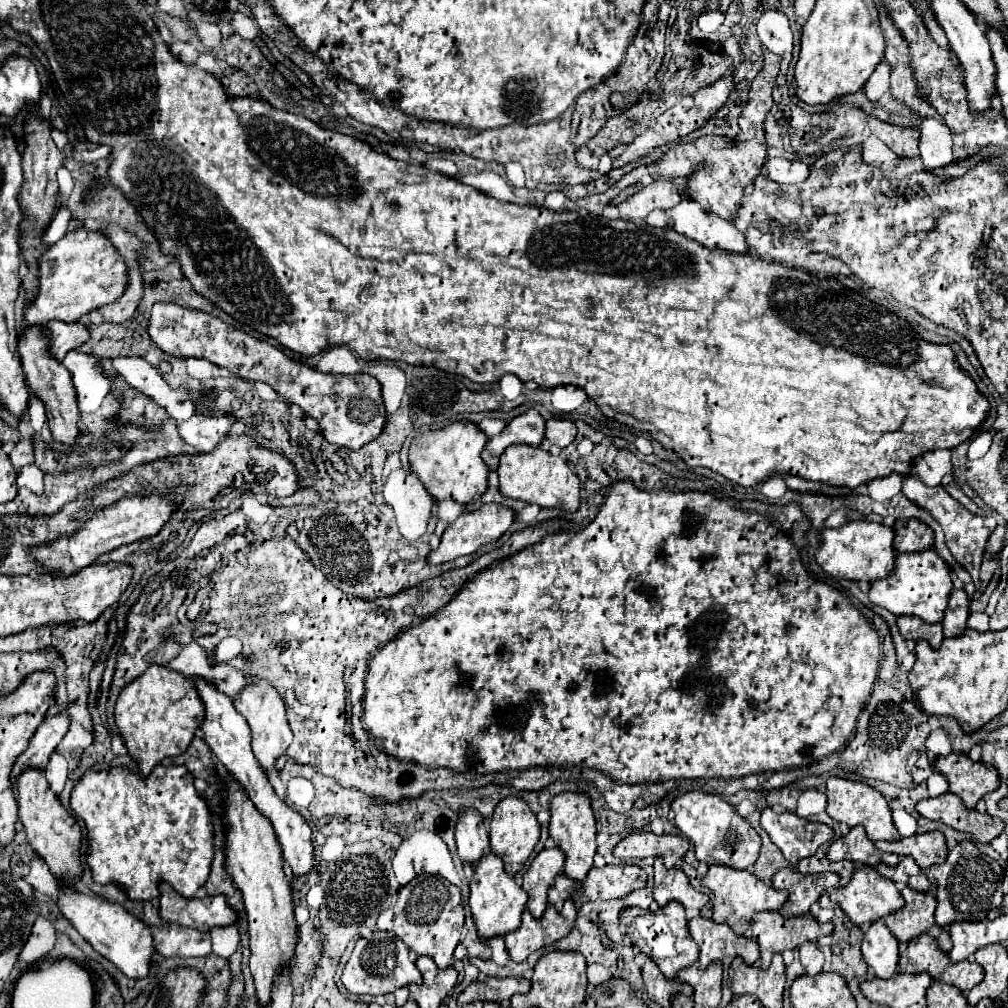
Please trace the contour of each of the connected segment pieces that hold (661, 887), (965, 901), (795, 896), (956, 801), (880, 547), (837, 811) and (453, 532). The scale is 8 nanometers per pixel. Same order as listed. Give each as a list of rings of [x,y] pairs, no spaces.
[[[658,857],[654,863],[654,889],[652,895],[660,907],[664,907],[668,901],[678,901],[686,909],[700,909],[710,899],[706,893],[696,891],[682,869],[664,869],[662,859]]]
[[[972,841],[958,843],[944,863],[932,865],[926,875],[936,881],[936,923],[942,927],[954,921],[984,921],[988,911],[1002,903],[1002,867],[984,855]]]
[[[784,867],[774,873],[772,885],[776,889],[788,891],[788,901],[782,907],[784,917],[804,915],[810,911],[810,905],[820,899],[824,893],[824,879],[818,875],[802,875],[794,867]]]
[[[944,793],[934,799],[922,799],[916,811],[932,821],[950,825],[956,831],[970,833],[978,843],[990,843],[1004,831],[1004,821],[994,819],[988,813],[978,813],[976,809],[966,809],[962,799],[954,793]]]
[[[848,521],[836,529],[824,529],[820,533],[820,547],[816,551],[816,563],[832,577],[852,579],[852,581],[878,581],[894,571],[894,531],[882,523],[870,521]]]
[[[832,777],[826,781],[826,795],[828,795],[828,807],[826,813],[836,819],[838,823],[846,823],[848,827],[862,825],[868,833],[868,839],[878,841],[878,839],[900,839],[900,833],[896,831],[892,823],[892,811],[884,799],[884,795],[860,781],[850,781],[850,779],[840,779]]]
[[[484,503],[476,511],[462,513],[452,525],[446,527],[446,531],[442,535],[442,541],[440,541],[440,547],[436,551],[430,551],[428,563],[430,565],[440,565],[440,563],[446,563],[446,561],[454,561],[456,557],[462,557],[462,555],[472,555],[482,545],[496,543],[508,531],[512,521],[514,521],[514,511],[508,509],[508,507],[502,507],[498,503]]]

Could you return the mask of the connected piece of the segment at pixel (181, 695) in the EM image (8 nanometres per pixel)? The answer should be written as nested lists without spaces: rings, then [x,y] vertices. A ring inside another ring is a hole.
[[[152,665],[120,693],[114,715],[116,715],[116,725],[118,725],[120,735],[128,747],[130,757],[138,763],[140,771],[144,775],[148,775],[164,757],[176,757],[188,749],[190,741],[194,739],[196,729],[204,721],[204,705],[202,705],[202,699],[200,699],[198,689],[192,679],[184,677],[182,673],[178,673],[170,667]]]

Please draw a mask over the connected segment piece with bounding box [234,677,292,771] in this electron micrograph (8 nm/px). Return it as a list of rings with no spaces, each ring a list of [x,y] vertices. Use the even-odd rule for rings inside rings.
[[[248,677],[246,687],[234,697],[234,707],[240,715],[244,715],[246,723],[252,729],[252,751],[256,759],[260,761],[264,771],[270,771],[270,765],[286,751],[286,747],[292,743],[292,731],[286,721],[286,705],[278,691],[272,687],[270,681],[258,679],[258,677]]]

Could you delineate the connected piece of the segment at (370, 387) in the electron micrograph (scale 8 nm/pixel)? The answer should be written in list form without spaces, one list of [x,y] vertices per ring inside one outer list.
[[[156,303],[152,307],[148,333],[150,339],[168,355],[174,355],[178,359],[206,359],[218,367],[226,367],[232,373],[238,373],[242,379],[268,383],[278,391],[280,397],[284,397],[284,401],[300,405],[306,415],[314,417],[322,427],[322,435],[334,445],[360,449],[378,437],[386,425],[380,383],[368,373],[330,375],[314,371],[304,363],[292,361],[274,345],[260,341],[210,313],[180,307],[174,303]]]

